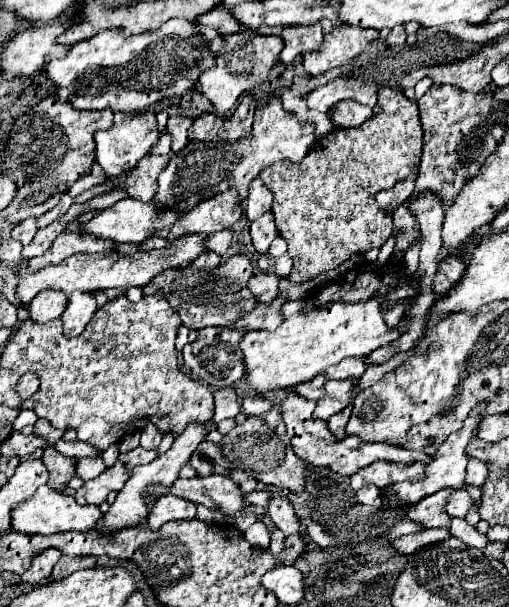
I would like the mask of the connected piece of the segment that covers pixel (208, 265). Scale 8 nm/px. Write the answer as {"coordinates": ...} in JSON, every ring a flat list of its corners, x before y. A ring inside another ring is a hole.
{"coordinates":[[209,251,209,253,203,253,199,259,195,259,195,261,191,263,191,267,203,269,203,271,207,271,207,273,213,273,213,271,219,267,219,263,221,263,221,257,219,257,217,253]]}

